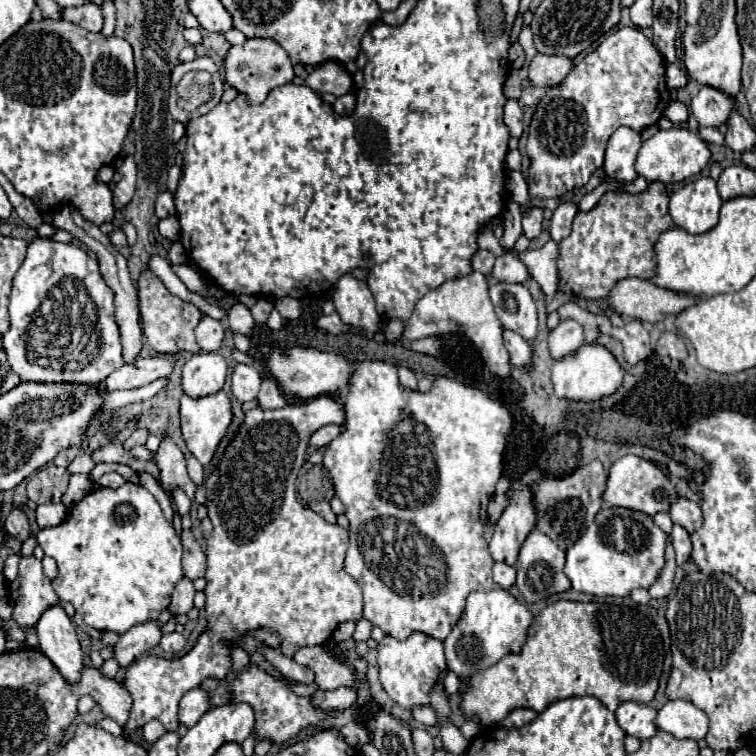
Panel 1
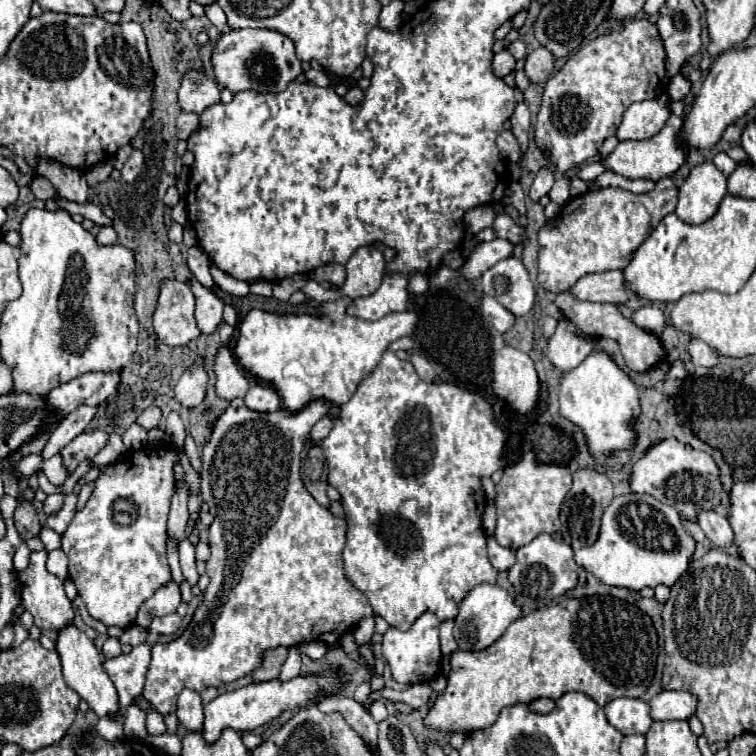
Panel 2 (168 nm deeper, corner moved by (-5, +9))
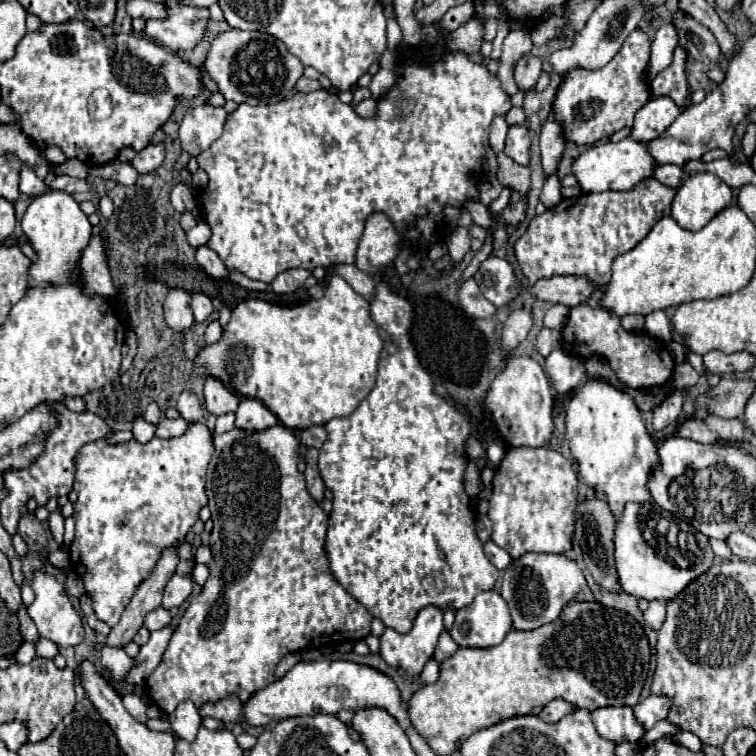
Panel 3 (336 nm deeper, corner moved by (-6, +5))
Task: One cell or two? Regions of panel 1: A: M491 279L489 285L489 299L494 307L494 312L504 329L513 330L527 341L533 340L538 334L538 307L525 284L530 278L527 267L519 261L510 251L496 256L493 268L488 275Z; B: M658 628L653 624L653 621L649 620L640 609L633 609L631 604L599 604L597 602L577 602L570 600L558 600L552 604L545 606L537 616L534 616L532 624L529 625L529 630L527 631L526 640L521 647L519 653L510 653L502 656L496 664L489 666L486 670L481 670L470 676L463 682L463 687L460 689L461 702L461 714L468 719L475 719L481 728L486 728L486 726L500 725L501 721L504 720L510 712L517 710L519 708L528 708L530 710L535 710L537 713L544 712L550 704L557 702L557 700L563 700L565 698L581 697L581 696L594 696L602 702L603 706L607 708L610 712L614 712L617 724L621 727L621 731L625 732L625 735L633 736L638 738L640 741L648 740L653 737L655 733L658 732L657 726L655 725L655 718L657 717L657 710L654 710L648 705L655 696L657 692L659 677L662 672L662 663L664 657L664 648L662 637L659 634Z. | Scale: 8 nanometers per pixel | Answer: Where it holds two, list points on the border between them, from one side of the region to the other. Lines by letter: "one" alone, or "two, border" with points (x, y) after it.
A: two, border (491, 280), (517, 282), (524, 285)
B: two, border (647, 704), (631, 700), (625, 701), (614, 711)

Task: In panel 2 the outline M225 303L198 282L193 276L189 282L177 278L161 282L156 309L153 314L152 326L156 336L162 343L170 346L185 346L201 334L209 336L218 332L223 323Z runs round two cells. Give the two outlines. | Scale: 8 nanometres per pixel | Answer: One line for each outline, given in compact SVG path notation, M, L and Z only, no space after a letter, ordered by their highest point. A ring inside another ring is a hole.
M193 276L188 284L192 294L195 295L195 318L198 330L203 335L213 335L219 331L223 323L225 303L212 290L204 288Z
M177 278L162 281L152 319L158 339L170 347L175 347L188 345L200 337L195 306L195 295L187 282Z

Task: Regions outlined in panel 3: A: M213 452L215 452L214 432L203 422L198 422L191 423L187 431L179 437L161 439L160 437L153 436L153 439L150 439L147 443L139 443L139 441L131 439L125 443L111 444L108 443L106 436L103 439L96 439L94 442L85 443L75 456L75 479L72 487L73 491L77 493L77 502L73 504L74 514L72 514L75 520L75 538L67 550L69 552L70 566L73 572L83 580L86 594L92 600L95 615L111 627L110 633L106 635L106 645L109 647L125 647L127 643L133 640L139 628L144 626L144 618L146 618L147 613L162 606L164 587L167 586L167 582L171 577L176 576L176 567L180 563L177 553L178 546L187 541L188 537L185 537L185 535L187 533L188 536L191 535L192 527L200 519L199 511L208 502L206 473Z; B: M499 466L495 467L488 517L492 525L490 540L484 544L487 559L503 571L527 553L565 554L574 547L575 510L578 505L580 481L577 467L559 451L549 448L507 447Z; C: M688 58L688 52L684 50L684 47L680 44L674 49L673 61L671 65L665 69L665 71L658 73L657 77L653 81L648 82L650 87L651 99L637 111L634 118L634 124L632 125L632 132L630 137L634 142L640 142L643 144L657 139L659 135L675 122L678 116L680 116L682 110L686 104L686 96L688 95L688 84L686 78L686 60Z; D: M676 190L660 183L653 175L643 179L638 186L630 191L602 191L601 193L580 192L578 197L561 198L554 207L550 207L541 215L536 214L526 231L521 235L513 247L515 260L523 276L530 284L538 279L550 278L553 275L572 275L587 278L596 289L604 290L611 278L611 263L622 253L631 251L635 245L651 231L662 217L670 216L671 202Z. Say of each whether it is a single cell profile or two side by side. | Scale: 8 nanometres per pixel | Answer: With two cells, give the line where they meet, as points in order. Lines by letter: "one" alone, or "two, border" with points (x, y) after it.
A: two, border (177, 546), (169, 546), (160, 555), (150, 573), (136, 587), (118, 621), (111, 627)
B: two, border (490, 540), (498, 544), (512, 559)
C: two, border (652, 98), (668, 96), (679, 108)
D: one

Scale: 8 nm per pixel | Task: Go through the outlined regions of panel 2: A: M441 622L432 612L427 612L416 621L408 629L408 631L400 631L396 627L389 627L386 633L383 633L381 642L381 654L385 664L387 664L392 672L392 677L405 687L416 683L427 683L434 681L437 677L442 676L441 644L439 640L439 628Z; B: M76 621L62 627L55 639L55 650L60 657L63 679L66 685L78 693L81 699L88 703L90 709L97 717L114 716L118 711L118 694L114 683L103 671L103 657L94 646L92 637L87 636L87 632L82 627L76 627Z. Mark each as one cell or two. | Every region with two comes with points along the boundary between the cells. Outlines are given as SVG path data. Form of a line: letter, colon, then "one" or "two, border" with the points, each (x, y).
A: one
B: one

